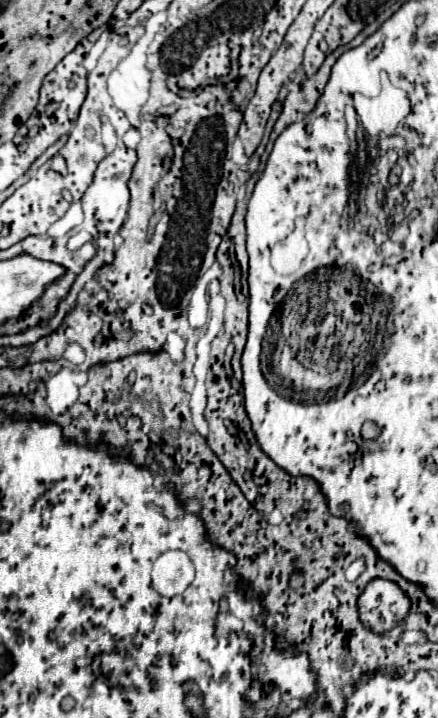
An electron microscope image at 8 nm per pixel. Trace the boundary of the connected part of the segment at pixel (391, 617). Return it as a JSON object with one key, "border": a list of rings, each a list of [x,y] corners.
{"border":[[[372,578],[358,596],[358,618],[374,634],[386,634],[398,622],[404,622],[410,610],[410,598],[384,578]]]}

